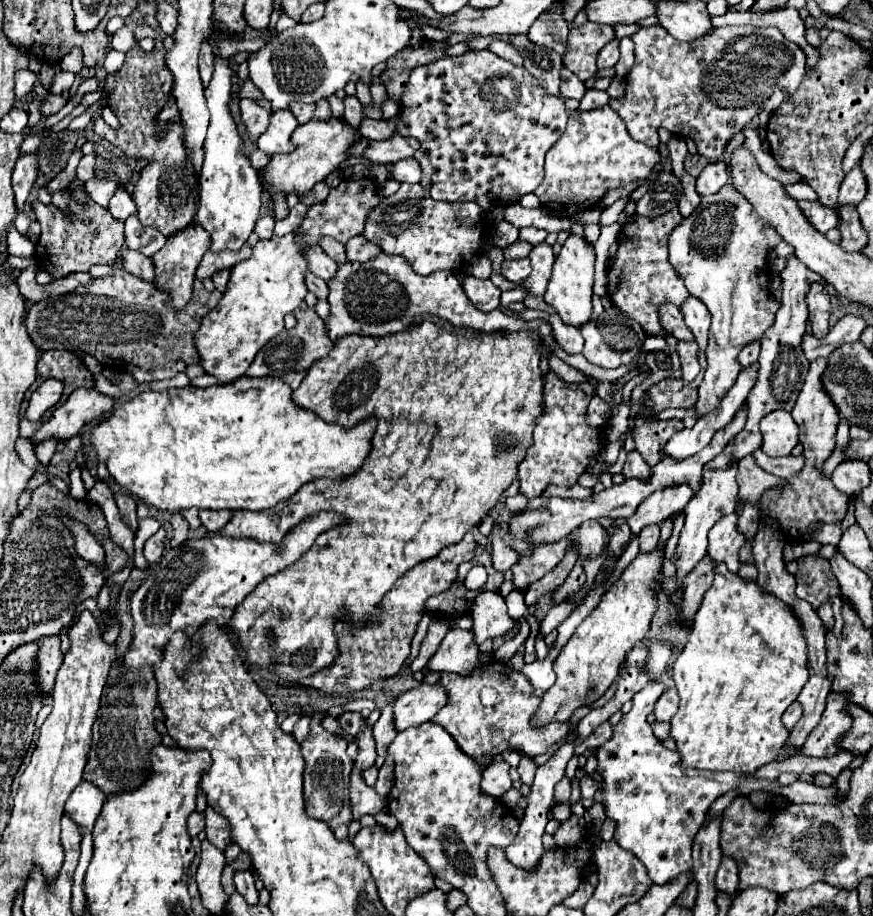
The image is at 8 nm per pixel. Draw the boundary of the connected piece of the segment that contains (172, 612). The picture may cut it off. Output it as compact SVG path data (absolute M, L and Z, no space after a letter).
M320 511L320 513L314 513L312 517L304 519L296 527L292 527L292 531L286 533L286 537L280 545L258 543L256 539L214 535L214 537L190 537L190 539L186 539L186 543L182 543L182 547L174 547L174 549L166 551L162 555L162 559L158 559L158 563L150 565L140 589L130 599L130 609L132 609L132 617L134 617L134 641L132 641L130 651L124 657L126 665L140 667L144 663L148 663L148 665L158 663L162 657L162 649L166 647L172 633L176 633L178 629L184 631L186 635L194 635L208 619L228 619L230 621L230 617L234 615L234 607L238 603L242 603L242 599L246 599L246 595L250 595L262 579L292 565L302 553L306 553L312 547L312 543L316 541L316 537L320 533L324 533L336 525L342 525L344 521L346 521L346 517L338 515L336 511Z

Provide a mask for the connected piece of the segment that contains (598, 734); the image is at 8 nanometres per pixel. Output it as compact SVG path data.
M606 721L606 723L598 725L598 727L594 729L594 733L592 733L592 735L590 735L586 741L576 748L574 754L582 755L588 748L598 748L600 745L602 745L602 743L606 743L610 737L612 737L612 725Z

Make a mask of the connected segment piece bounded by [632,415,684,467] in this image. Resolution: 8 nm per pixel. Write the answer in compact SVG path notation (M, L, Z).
M648 415L648 417L636 419L632 437L634 437L636 449L640 451L644 461L650 463L650 467L654 467L660 461L660 451L666 445L666 439L670 439L674 433L678 433L682 429L684 429L682 421L676 421L676 419L656 421L656 419L652 419L652 415Z

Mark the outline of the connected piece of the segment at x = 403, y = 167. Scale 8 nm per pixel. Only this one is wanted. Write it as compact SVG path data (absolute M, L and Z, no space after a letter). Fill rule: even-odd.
M412 157L410 159L404 159L404 161L398 161L392 167L392 177L398 183L402 183L402 181L406 181L406 183L418 183L420 181L420 175L422 175L422 171L420 171L418 163Z

